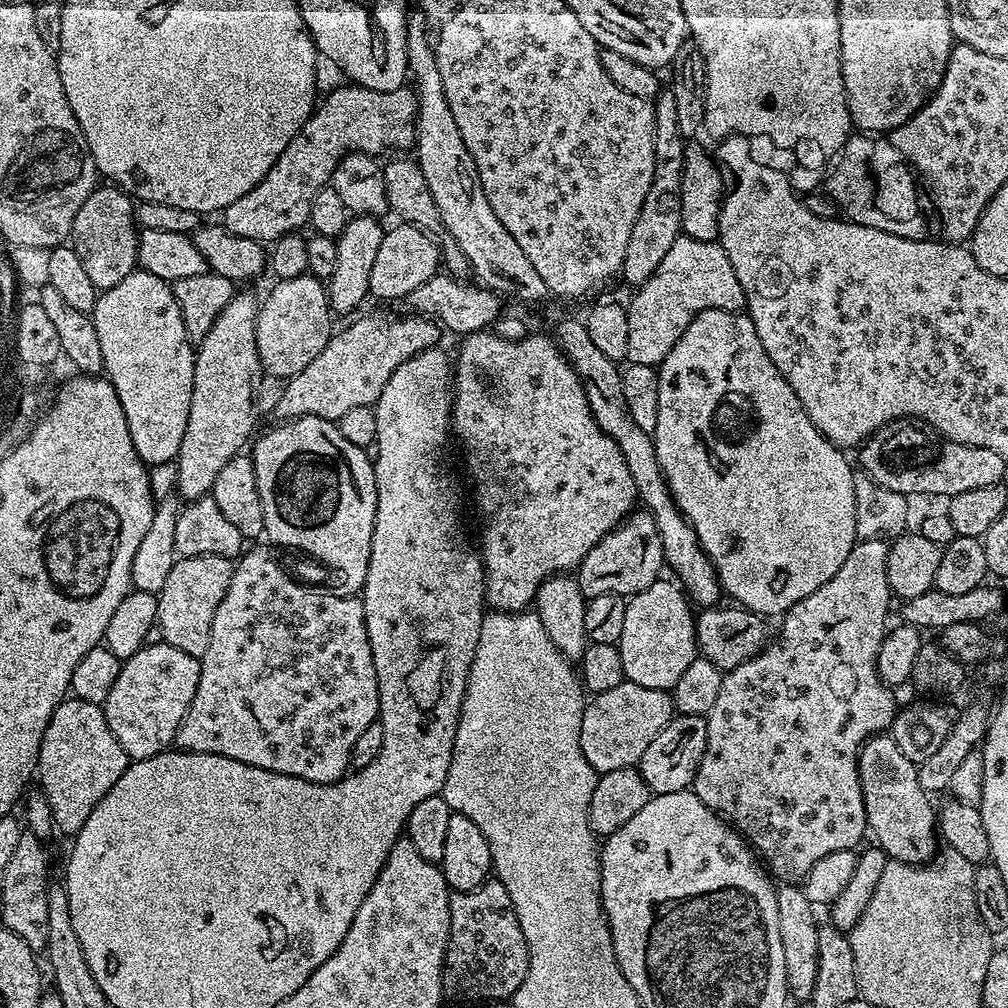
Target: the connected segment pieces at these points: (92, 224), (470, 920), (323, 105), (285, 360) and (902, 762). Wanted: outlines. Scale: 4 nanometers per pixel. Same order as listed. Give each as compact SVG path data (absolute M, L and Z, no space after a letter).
M97 186L82 202L82 207L78 209L78 214L74 214L74 226L70 237L71 247L75 248L78 258L82 258L82 266L86 269L86 274L90 282L98 290L113 288L122 282L137 267L136 263L136 238L138 235L138 225L136 223L136 209L133 197L127 192L115 186Z
M489 878L480 888L450 895L450 938L444 955L444 994L460 1004L511 1001L528 976L526 934L518 926L506 886Z
M345 83L345 88L336 88L328 97L319 101L318 107L308 121L290 138L290 146L282 150L278 162L270 166L266 178L254 186L238 202L234 202L222 213L222 226L230 230L230 234L238 234L242 238L271 242L288 232L303 229L308 224L310 202L314 202L314 194L318 190L329 187L332 175L341 156L350 152L365 152L368 156L383 157L383 152L388 154L404 154L416 143L416 94L411 87L403 86L393 92L380 93L366 89L356 83Z
M311 274L289 280L276 280L273 285L256 314L256 346L261 369L267 375L269 372L272 376L287 378L310 366L310 362L318 358L318 354L322 354L326 342L334 335L334 327L332 328L334 313L328 302L327 287Z
M891 735L871 736L860 749L860 781L862 782L862 798L866 806L868 832L875 843L888 855L889 860L897 860L903 864L926 864L937 855L938 844L938 812L932 808L933 797L922 790L922 782L918 782L918 765L892 740Z

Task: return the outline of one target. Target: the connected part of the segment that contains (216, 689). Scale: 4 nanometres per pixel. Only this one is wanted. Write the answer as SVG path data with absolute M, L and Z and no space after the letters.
M249 547L235 561L230 578L230 590L226 590L226 598L222 598L222 606L218 606L218 611L214 614L214 626L210 626L210 646L206 654L199 657L198 690L194 690L194 698L182 718L180 729L176 731L175 747L185 752L218 754L238 762L246 762L250 766L258 766L262 770L302 778L315 784L333 784L349 771L354 742L358 742L366 726L377 723L380 715L378 678L374 670L370 638L366 634L363 599L359 595L337 596L332 590L319 592L316 588L307 588L306 585L291 580L284 573L283 566L266 549L251 548Z

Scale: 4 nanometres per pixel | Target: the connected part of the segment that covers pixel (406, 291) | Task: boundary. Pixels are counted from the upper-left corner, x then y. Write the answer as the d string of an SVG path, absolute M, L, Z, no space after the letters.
M403 222L389 227L382 238L382 246L378 246L378 258L374 258L374 266L370 270L369 297L377 296L380 300L403 301L411 292L418 290L422 282L437 275L442 264L442 248L435 244L429 233Z

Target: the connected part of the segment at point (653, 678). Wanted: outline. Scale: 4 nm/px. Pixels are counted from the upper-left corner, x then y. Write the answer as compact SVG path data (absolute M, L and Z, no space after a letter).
M667 579L655 580L649 588L628 600L618 645L625 680L638 686L650 686L650 690L671 690L690 667L690 662L698 658L693 605L679 583Z

